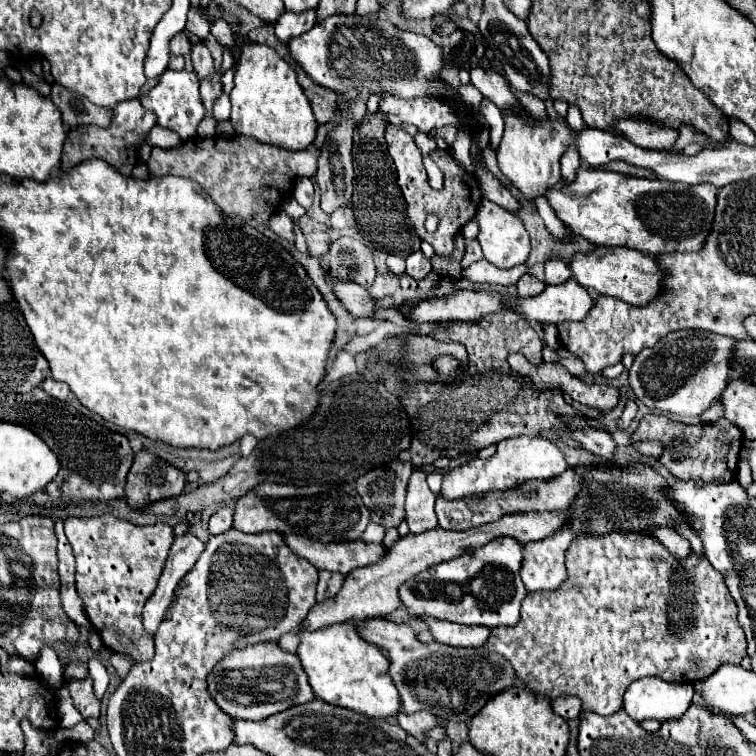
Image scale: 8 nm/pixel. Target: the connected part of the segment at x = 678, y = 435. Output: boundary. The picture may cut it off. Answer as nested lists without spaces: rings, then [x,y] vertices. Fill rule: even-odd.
[[[646,414],[640,422],[638,430],[632,436],[634,442],[640,440],[660,440],[664,444],[664,454],[658,460],[664,464],[676,478],[680,480],[732,480],[736,474],[738,454],[742,448],[742,434],[740,430],[728,422],[726,418],[714,422],[714,424],[696,424],[686,426],[678,422],[670,422],[666,416],[658,414]]]

